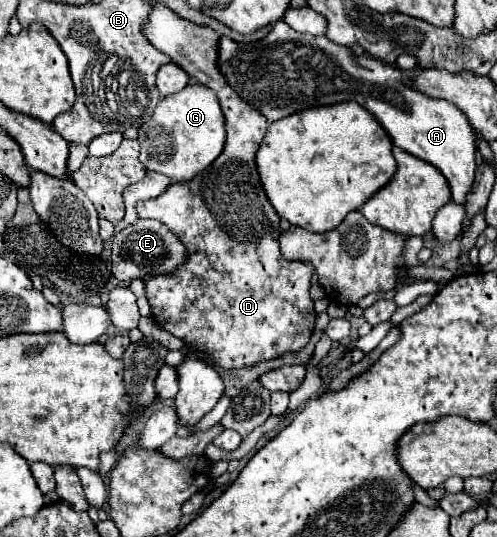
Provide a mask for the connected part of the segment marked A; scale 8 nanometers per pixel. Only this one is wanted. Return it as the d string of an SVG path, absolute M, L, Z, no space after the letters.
M278 21L274 29L260 41L240 45L226 37L220 39L218 45L220 53L220 71L226 75L228 85L254 109L260 109L260 113L270 121L278 121L282 117L288 117L296 111L340 103L340 101L356 101L362 107L366 107L378 123L386 129L386 133L392 137L392 143L400 147L402 151L434 165L440 169L440 173L448 179L452 201L456 205L466 205L466 195L472 191L474 185L474 171L476 171L476 131L472 129L470 121L452 105L450 101L428 97L416 89L410 89L404 81L408 81L408 75L392 65L386 65L382 61L376 61L368 55L352 55L348 47L336 45L328 41L326 35L304 35L294 31L292 27L284 25L284 21Z

